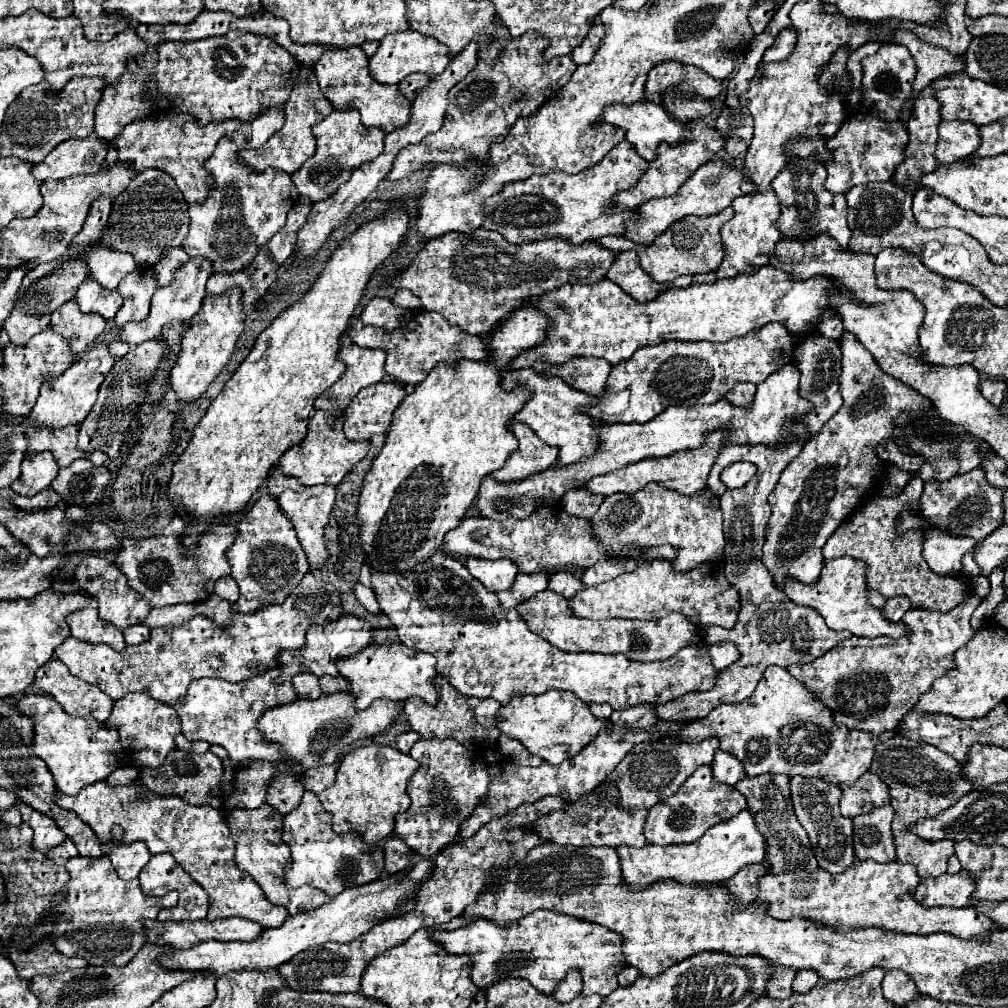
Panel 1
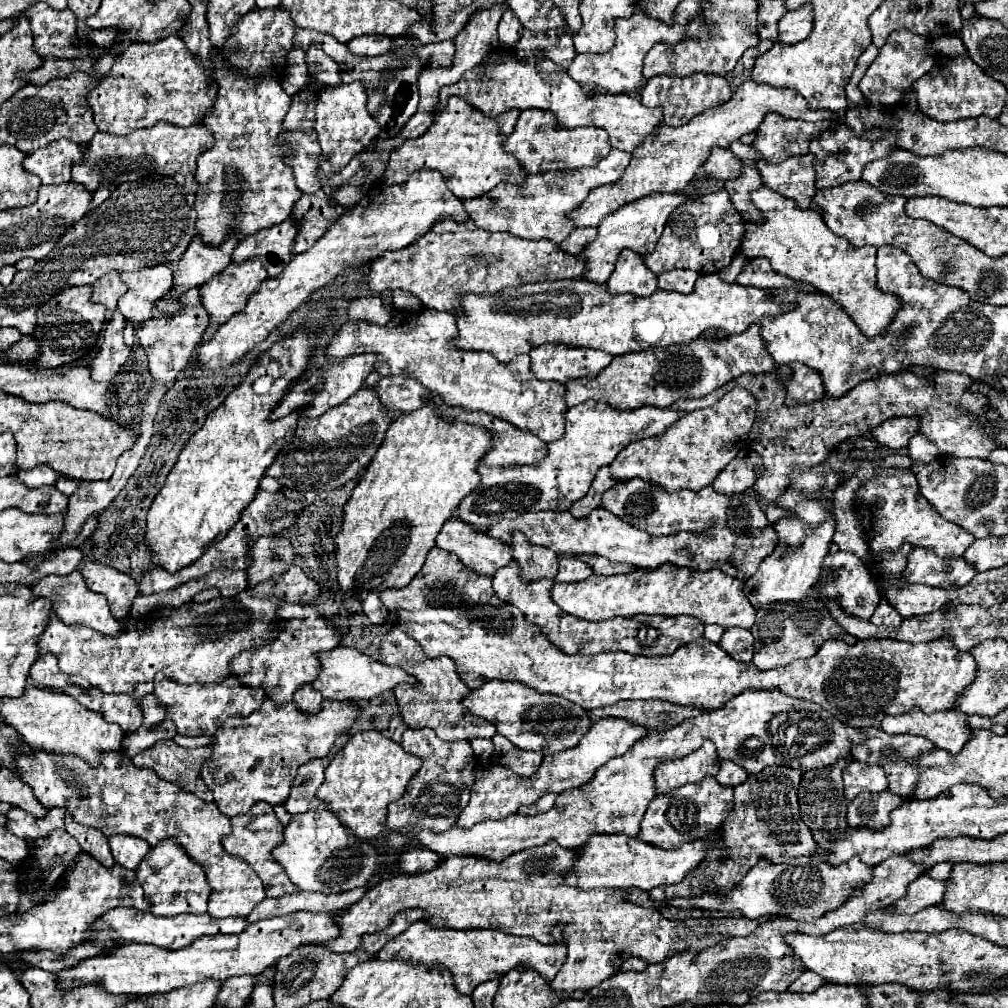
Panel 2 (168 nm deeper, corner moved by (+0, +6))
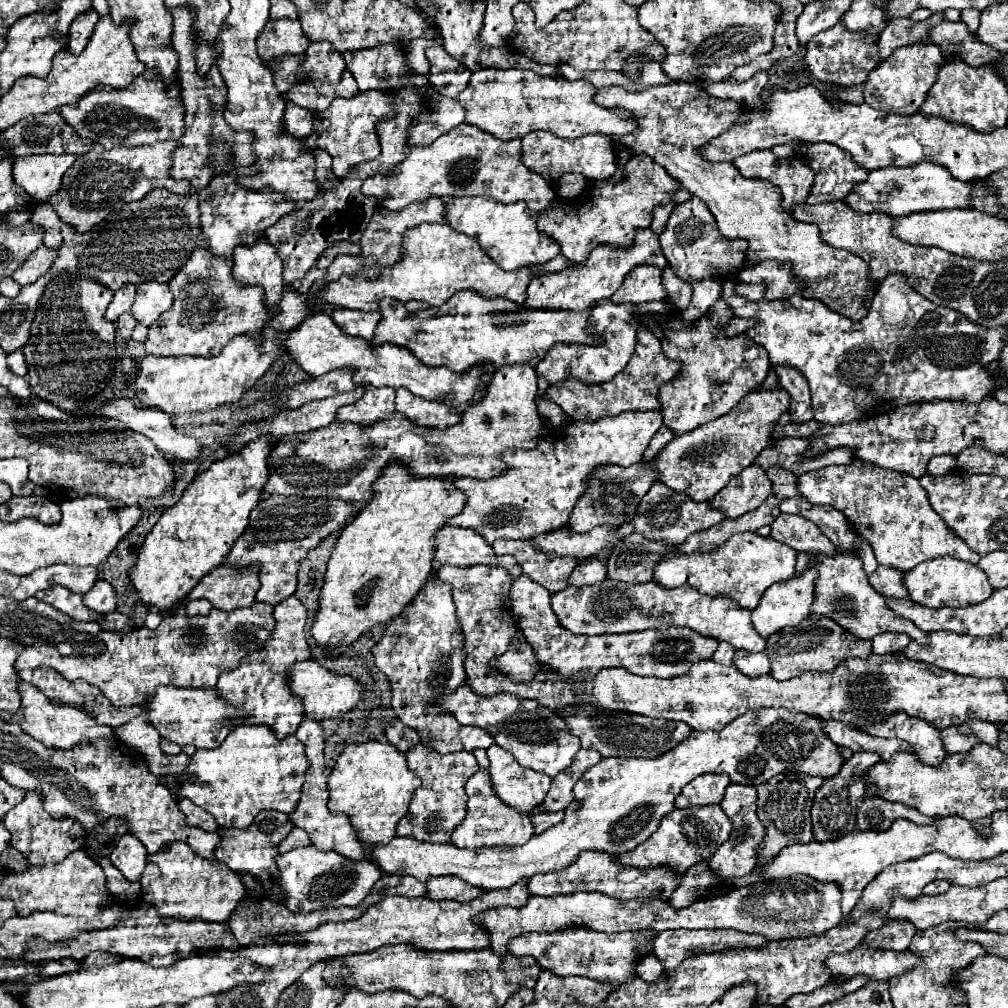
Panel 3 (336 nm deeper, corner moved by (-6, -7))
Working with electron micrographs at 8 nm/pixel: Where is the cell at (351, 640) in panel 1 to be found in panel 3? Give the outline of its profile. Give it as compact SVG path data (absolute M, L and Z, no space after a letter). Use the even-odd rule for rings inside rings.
M290 596L280 604L276 604L274 618L276 618L276 628L272 630L268 644L264 644L264 648L260 648L252 656L246 656L236 670L220 674L216 690L238 710L240 716L250 718L246 720L248 724L268 724L276 732L276 736L284 738L288 734L296 734L296 728L304 718L304 708L300 706L302 700L290 688L288 670L296 662L310 660L312 650L310 644L306 644L304 636L306 608L296 596Z

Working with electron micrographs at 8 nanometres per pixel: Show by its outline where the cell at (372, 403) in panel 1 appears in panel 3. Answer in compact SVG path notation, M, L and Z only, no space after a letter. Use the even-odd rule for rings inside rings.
M396 388L396 412L416 420L420 426L434 426L434 428L448 428L460 422L460 414L452 412L452 408L440 402L420 400L406 388Z

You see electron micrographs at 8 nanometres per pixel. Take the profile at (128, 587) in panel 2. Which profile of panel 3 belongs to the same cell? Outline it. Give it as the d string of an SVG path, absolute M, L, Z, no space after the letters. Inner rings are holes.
M98 580L86 594L84 594L84 604L100 614L108 614L116 610L116 590L106 582L106 580Z

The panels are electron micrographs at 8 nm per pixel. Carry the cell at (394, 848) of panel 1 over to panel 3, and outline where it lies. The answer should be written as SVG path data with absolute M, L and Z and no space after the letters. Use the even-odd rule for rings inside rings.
M438 876L438 878L428 878L426 880L426 890L432 900L458 900L458 902L468 902L480 896L482 888L474 888L466 884L464 880L456 876Z

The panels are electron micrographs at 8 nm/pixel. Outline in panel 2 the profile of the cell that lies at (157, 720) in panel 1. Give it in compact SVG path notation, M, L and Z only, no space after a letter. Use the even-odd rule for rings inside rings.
M146 695L144 699L140 699L140 707L144 711L144 725L146 727L158 725L166 717L166 709L156 701L154 695Z

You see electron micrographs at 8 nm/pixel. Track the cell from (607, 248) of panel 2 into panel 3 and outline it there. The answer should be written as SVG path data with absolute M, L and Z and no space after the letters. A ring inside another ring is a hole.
M638 228L636 230L636 238L632 242L632 246L628 248L616 248L612 244L600 244L596 246L596 250L590 252L590 256L586 258L584 264L576 264L570 266L562 272L556 274L544 274L538 278L530 280L528 286L528 300L524 302L524 306L536 306L536 308L564 308L564 310L574 310L574 312L582 312L584 308L590 308L592 304L610 298L624 282L624 276L640 264L650 264L656 268L664 268L666 260L664 254L660 250L658 244L658 236L656 232L652 232L652 228Z

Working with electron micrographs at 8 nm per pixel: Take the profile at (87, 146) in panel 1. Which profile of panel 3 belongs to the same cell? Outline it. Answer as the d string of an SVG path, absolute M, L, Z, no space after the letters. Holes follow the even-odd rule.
M28 156L14 160L12 176L32 198L48 202L52 194L60 190L66 170L72 166L76 156Z

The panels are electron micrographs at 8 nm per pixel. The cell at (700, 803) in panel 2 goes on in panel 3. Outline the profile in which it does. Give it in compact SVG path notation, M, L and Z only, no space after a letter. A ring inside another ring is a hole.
M720 804L710 806L692 806L678 810L674 808L668 816L662 818L660 828L650 836L648 842L640 844L640 848L620 854L620 862L636 864L636 868L656 868L656 866L670 866L672 870L684 874L692 864L710 858L728 838L732 832L732 820L724 814Z

